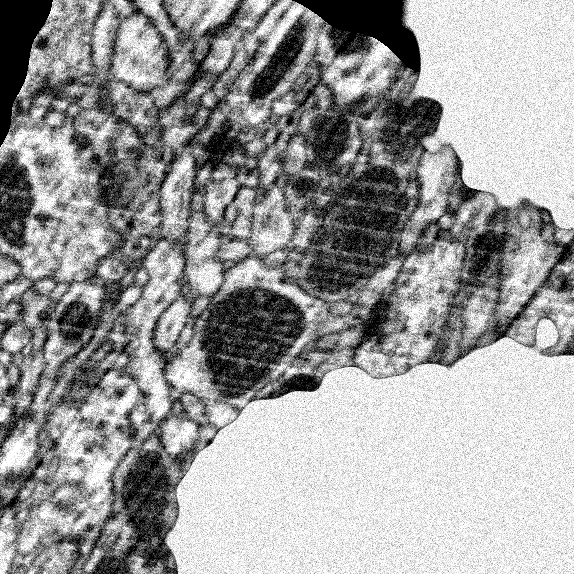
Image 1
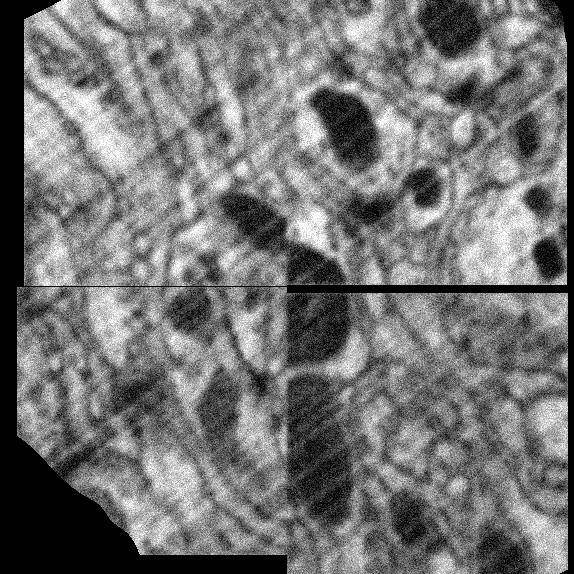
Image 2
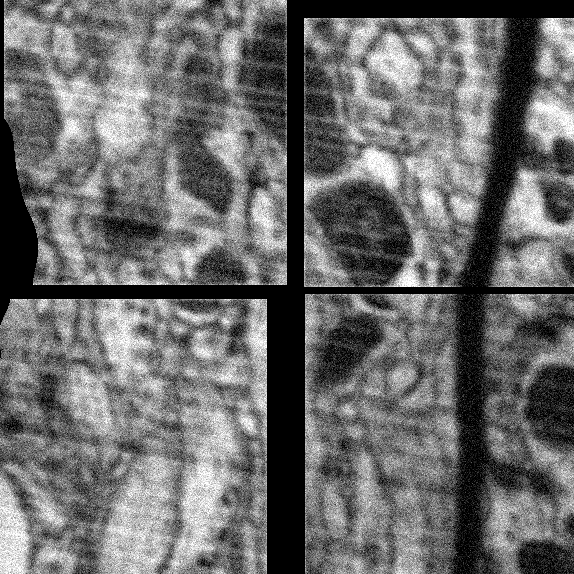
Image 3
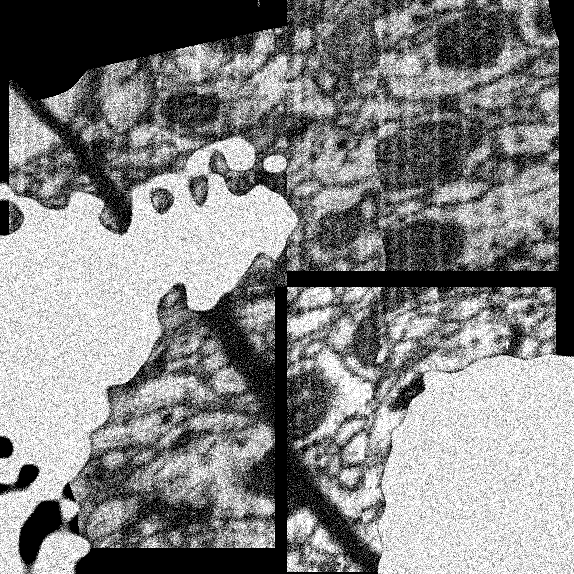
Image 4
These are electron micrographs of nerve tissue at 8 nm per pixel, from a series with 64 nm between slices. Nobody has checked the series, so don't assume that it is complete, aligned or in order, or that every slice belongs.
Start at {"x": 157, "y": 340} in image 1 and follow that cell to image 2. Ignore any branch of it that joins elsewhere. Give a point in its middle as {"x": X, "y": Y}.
{"x": 375, "y": 297}

